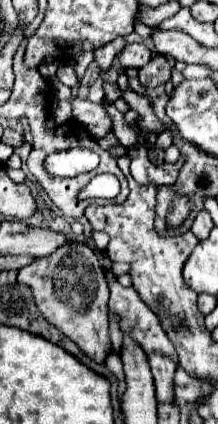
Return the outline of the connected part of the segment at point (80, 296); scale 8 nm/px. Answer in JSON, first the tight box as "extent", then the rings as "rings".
{"extent":[17,243,111,363],"rings":[[[83,243],[59,247],[53,255],[35,259],[35,263],[19,269],[17,281],[31,287],[35,305],[49,325],[67,335],[95,363],[105,363],[107,355],[111,353],[107,317],[109,287],[105,283],[99,259],[91,249],[87,249]]]}

